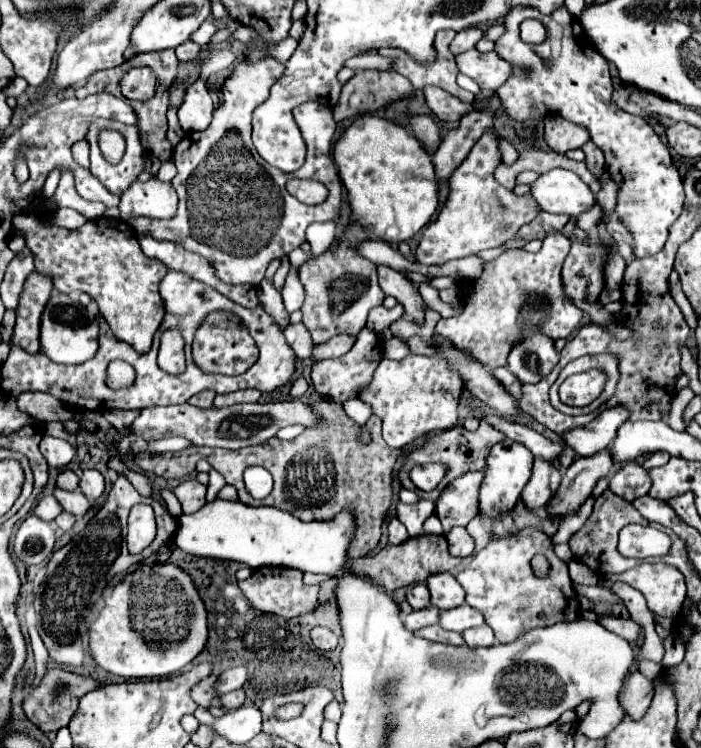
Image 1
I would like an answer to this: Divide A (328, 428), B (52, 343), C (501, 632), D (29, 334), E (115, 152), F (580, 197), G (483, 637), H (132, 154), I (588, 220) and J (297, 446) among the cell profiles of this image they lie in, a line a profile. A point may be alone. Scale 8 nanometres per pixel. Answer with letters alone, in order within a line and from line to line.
A J
B
C
D
E
F
G
H
I

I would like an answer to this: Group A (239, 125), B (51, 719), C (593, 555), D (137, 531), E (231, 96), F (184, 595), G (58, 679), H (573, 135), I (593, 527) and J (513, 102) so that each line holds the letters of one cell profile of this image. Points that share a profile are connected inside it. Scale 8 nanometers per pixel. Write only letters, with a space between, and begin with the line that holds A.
A E
B G
C I
D
F
H
J

